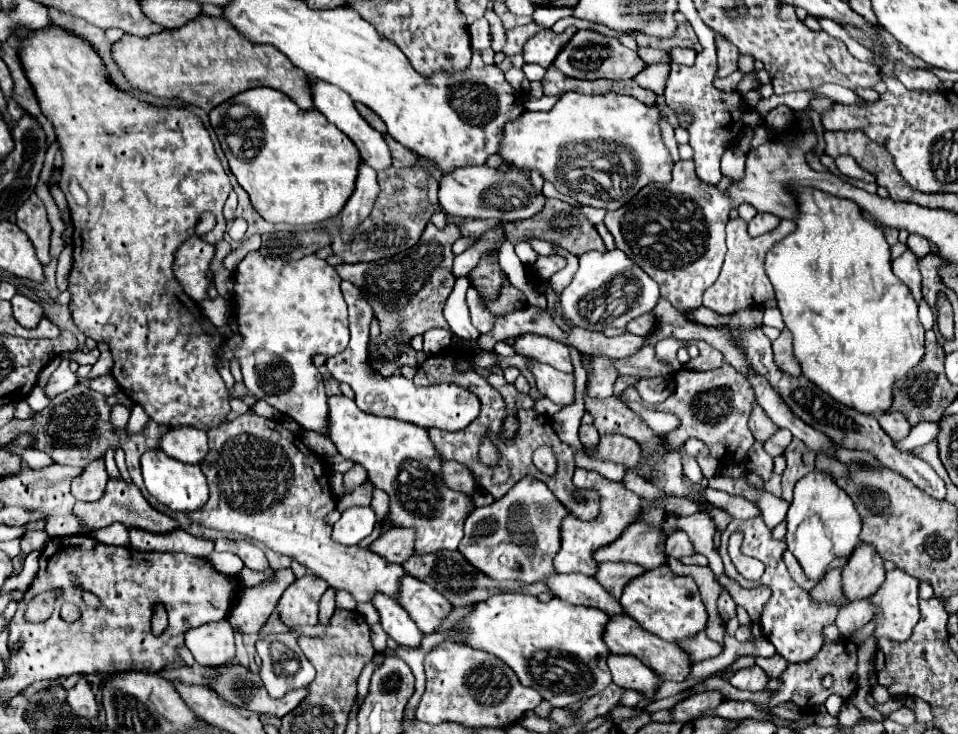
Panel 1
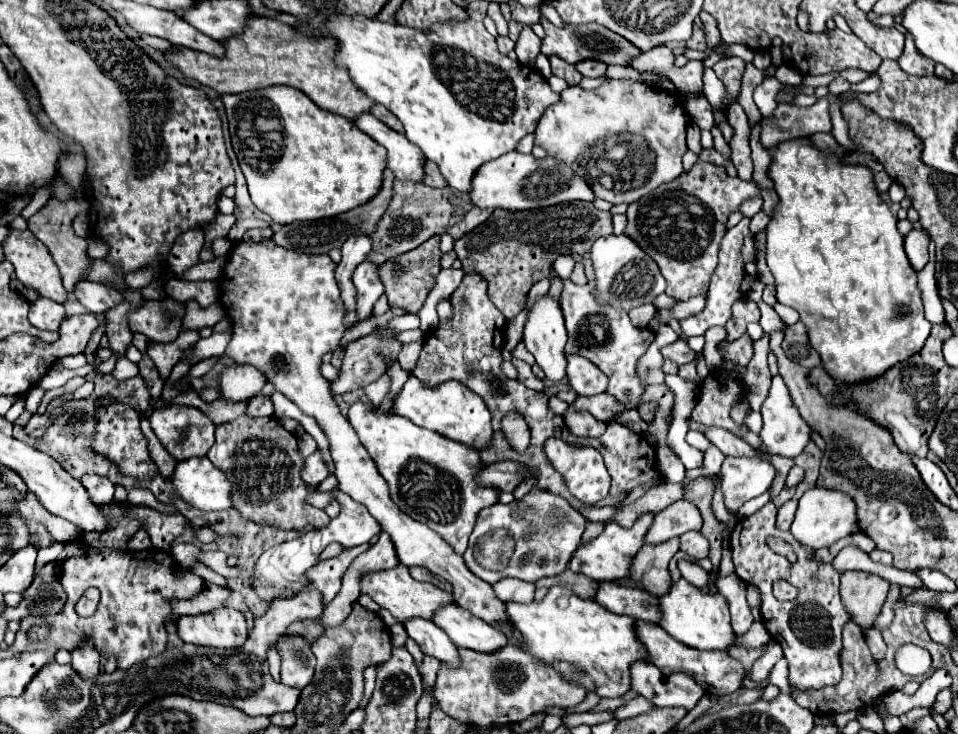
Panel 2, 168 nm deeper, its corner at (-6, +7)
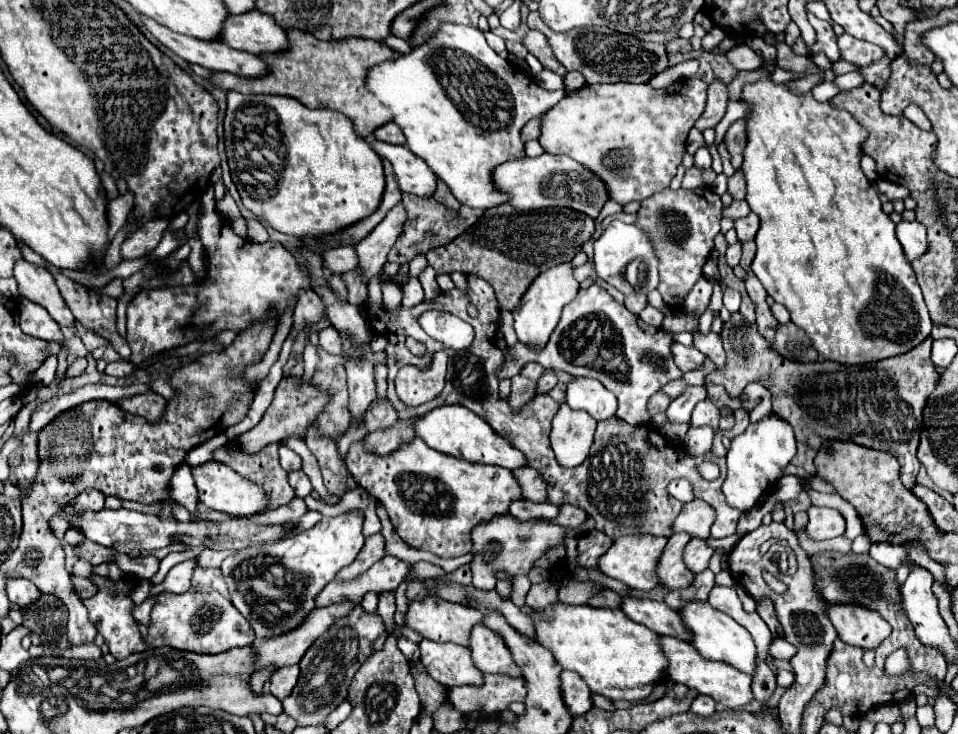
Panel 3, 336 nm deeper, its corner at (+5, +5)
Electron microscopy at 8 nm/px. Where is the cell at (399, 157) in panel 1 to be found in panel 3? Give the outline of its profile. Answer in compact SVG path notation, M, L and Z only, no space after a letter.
M439 180L439 184L437 184L437 192L435 192L435 196L433 196L437 202L441 202L443 206L447 206L447 208L451 208L451 210L459 210L461 208L461 202L451 194L451 190L449 190L449 186L447 184L443 184L441 180Z

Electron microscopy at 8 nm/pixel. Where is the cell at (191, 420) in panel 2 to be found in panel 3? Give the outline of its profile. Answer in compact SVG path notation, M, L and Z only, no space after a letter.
M151 390L145 392L145 394L135 394L135 396L129 396L129 398L121 398L115 404L125 412L139 414L139 416L147 418L149 422L157 422L163 416L163 410L165 410L165 398L151 392Z

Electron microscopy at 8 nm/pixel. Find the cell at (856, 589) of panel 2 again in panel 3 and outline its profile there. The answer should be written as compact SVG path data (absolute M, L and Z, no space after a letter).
M833 604L829 606L829 618L839 638L861 650L875 650L891 634L891 626L863 606Z

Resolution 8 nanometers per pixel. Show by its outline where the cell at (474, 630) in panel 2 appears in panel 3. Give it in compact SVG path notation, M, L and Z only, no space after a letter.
M475 626L471 632L471 656L473 662L485 674L505 674L511 678L523 676L521 668L515 664L505 640L487 626Z

